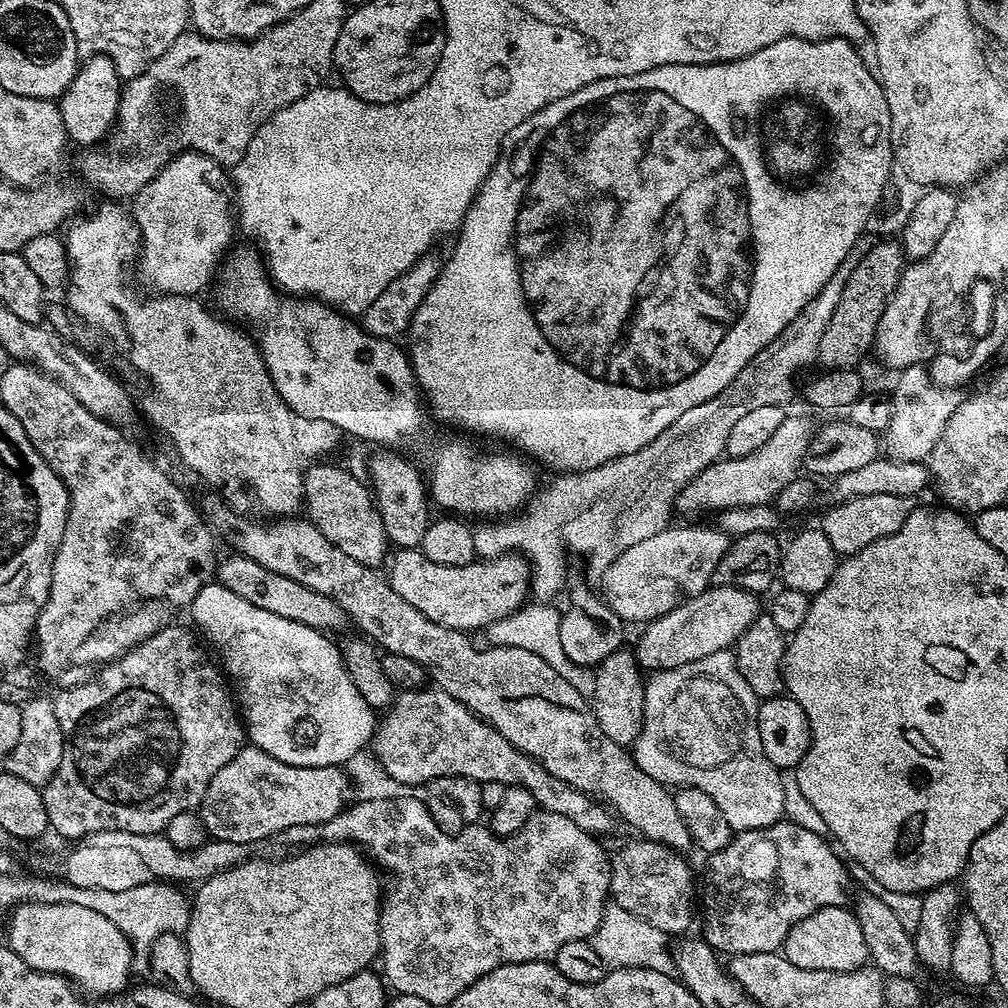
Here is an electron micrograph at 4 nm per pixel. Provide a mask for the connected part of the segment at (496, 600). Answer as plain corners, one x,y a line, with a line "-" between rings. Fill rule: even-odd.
401,547
391,553
387,568
386,579
389,586
410,606
414,606
414,610
420,610
426,618
430,618
430,622
438,622
447,628
456,628
465,634
471,633
471,628
484,630
495,620
506,618
507,615
518,611
525,606
530,596
530,565
520,554
480,558
466,566
438,566
438,562
430,562
430,558
426,558
424,552

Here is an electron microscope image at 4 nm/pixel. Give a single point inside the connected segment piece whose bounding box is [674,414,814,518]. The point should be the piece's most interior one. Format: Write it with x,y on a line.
753,479

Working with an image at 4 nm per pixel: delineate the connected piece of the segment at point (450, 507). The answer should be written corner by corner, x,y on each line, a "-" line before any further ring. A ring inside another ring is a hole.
444,440
440,445
437,446
436,449
433,450
432,453
428,456
428,472
426,468
426,491
430,497
431,503
433,505
436,504
448,514
455,514
460,518
472,518
468,516
484,516
480,518
508,518
513,514
519,513
521,509
527,505
528,501
532,499
534,493
537,491
538,483
536,484
536,472
531,468
533,465
529,463
527,459
523,455
517,454
512,450
504,450
508,452
483,452
482,449
479,448
476,444
471,444
468,440

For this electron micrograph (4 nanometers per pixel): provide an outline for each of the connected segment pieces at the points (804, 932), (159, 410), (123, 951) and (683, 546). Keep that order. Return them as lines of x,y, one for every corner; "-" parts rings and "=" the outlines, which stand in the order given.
847,907
820,908
814,914
802,918
788,932
782,945
782,955
802,970
834,970
853,972
869,963
868,948
862,927
856,920
855,911
=
104,202
93,216
82,216
66,228
71,264
66,293
71,315
112,336
116,344
128,343
129,362
148,379
152,387
152,392
145,394
144,401
141,404
139,401
139,411
141,408
145,418
172,443
177,458
194,475
201,476
216,488
223,484
245,484
252,488
253,498
266,511
273,512
273,517
295,517
304,502
306,471
298,454
298,445
294,443
296,417
290,406
282,402
282,394
278,394
270,378
270,370
266,370
259,344
240,329
243,327
215,311
212,313
203,304
203,299
152,294
149,300
144,300
132,281
134,265
140,254
140,231
131,211
123,203
=
30,901
17,904
7,921
9,948
39,972
65,976
81,993
92,998
111,998
129,987
134,945
110,918
77,904
47,904
=
688,522
685,528
675,528
675,526
663,528
658,534
637,542
635,546
630,546
626,554
618,554
618,558
610,562
602,577
602,583
604,583
602,599
610,606
610,610
614,610
619,620
629,625
644,626
649,621
658,619
680,604
707,591
718,570
718,562
722,562
722,558
728,552
730,538
715,526
702,528
694,524
696,523

